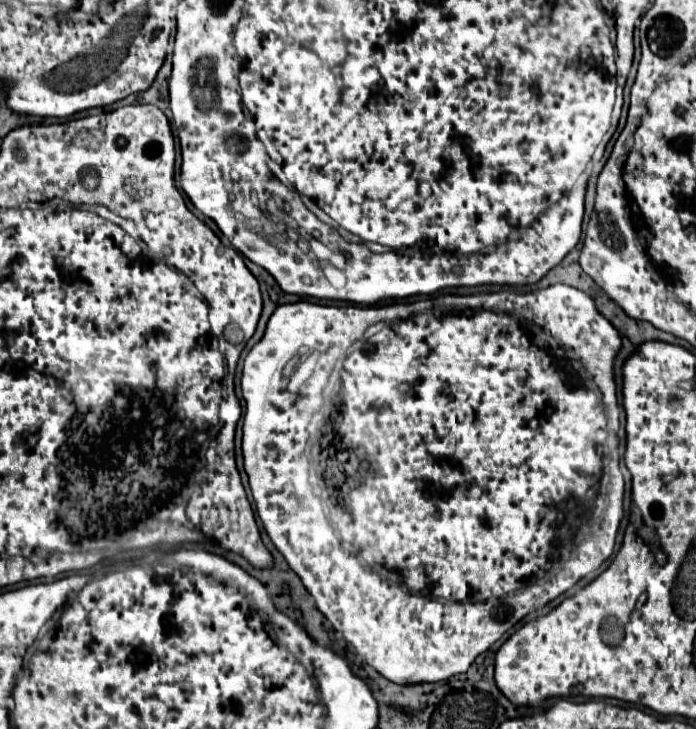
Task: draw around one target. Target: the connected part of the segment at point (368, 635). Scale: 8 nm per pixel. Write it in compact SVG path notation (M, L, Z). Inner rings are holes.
M556 284L556 286L548 286L548 288L546 288L546 290L538 290L538 292L510 292L510 290L500 290L500 292L484 292L484 294L474 294L474 296L454 296L454 294L442 294L442 296L438 296L438 298L428 298L428 300L420 300L420 302L414 302L414 304L388 304L388 306L384 306L384 308L380 308L380 306L356 306L356 304L346 304L346 306L322 306L322 304L312 304L312 302L296 302L296 304L284 304L284 306L278 306L278 308L276 308L276 310L274 310L274 314L272 314L272 316L270 316L270 320L268 320L268 326L266 326L266 332L264 332L264 336L262 336L262 340L260 340L260 342L258 342L258 344L256 344L256 346L254 346L254 348L252 348L252 350L250 350L250 352L248 352L248 356L246 356L246 360L244 360L244 370L242 370L242 380L240 380L240 386L242 386L242 396L244 396L244 400L246 400L246 414L244 414L244 428L242 428L242 430L244 430L244 438L242 438L242 454L244 454L244 470L246 470L246 474L248 474L248 480L250 480L250 490L252 490L252 496L254 496L254 502L256 502L256 508L258 508L258 516L260 516L260 520L262 520L262 524L264 524L264 528L266 528L266 532L268 532L268 536L270 536L270 540L272 540L272 542L274 542L274 546L276 546L276 548L278 548L278 550L280 550L280 552L282 552L282 554L284 554L284 558L286 558L286 560L288 560L288 564L290 564L290 568L292 568L292 570L294 570L294 572L296 572L296 574L298 574L298 576L300 576L300 578L302 578L302 582L304 582L304 586L306 586L306 590L308 590L308 594L310 594L310 596L312 596L312 598L314 598L314 600L316 600L316 606L318 606L318 610L320 610L320 612L322 612L322 614L324 614L324 616L326 616L326 618L328 618L328 620L330 620L330 624L332 624L332 626L334 626L334 630L338 630L338 632L342 632L342 634L344 634L344 638L346 638L346 640L348 640L348 642L350 642L350 644L352 644L352 648L354 648L354 650L356 650L356 654L360 654L360 656L362 656L362 658L364 658L364 660L366 660L366 662L368 662L368 664L370 664L370 666L372 666L372 668L374 668L374 670L378 670L378 672L380 672L380 674L382 674L382 676L386 676L386 678L388 678L388 680L392 680L392 682L398 682L398 684L414 684L414 682L438 682L438 680L448 680L448 678L450 678L450 676L454 676L454 674L460 674L460 672L466 672L466 670L468 670L468 666L470 666L470 664L472 664L472 662L474 662L474 658L476 658L476 656L478 656L478 654L482 654L482 652L486 652L486 650L488 650L488 648L490 648L490 646L492 646L492 644L494 644L494 642L496 642L496 640L500 640L500 638L502 638L502 634L506 634L506 632L508 632L508 630L510 630L510 628L512 628L512 626L514 626L514 624L516 624L516 622L520 622L520 620L522 620L522 618L524 618L524 616L526 616L526 614L528 614L528 612L530 612L530 610L536 610L536 608L540 608L540 606L542 606L542 604L546 604L546 602L550 602L550 600L554 600L554 598L556 598L556 596L560 596L560 594L564 594L564 592L566 592L566 590L570 590L570 588L572 588L572 586L574 586L574 584L576 584L576 582L578 582L578 580L580 580L580 578L582 578L582 576L586 576L586 574L590 574L590 572L592 572L592 570L594 570L594 568L598 568L598 566L600 566L600 564L602 564L602 562L604 562L604 560L606 560L606 558L608 558L608 556L610 556L610 554L612 554L612 548L614 548L614 538L616 538L616 530L618 530L618 524L620 524L620 520L622 520L622 514L624 514L624 512L622 512L622 494L624 494L624 485L625 485L625 484L624 484L624 483L625 483L625 482L624 482L624 478L623 478L623 474L622 474L622 472L621 472L621 470L620 470L620 466L619 466L619 461L620 461L620 458L621 458L621 454L620 454L620 451L619 451L619 438L618 438L618 431L619 431L619 429L620 429L620 427L619 427L619 428L618 428L618 426L620 426L620 420L619 420L619 417L620 417L620 412L621 412L621 407L620 407L620 406L619 406L619 404L618 404L618 401L617 401L617 397L616 397L616 384L615 384L615 380L614 380L614 376L612 376L612 362L614 362L614 356L616 356L616 352L618 352L618 348L620 348L620 334L618 334L618 330L616 330L616 328L614 328L614 326L612 326L612 324L610 324L610 322L608 322L608 320L606 320L606 318L604 318L604 316L602 316L602 314L600 314L600 312L598 312L598 310L596 310L596 306L594 306L594 300L592 300L592 298L590 298L590 296L588 296L588 294L584 294L584 292L580 292L580 290L576 290L576 288L572 288L572 286L566 286L566 284ZM302 346L306 346L306 350L304 350L304 354L306 354L306 356L308 356L308 380L306 380L306 382L304 382L304 384L302 384L302 386L300 386L300 388L294 388L294 390L290 390L290 388L288 388L288 380L290 380L290 378L292 378L292 374L294 374L294 372L284 372L284 368L286 368L286 364L288 364L288 362L290 362L290 360L292 360L292 358L296 358L296 364L300 364L300 362L302 362L302 360L304 360L304 358L306 358L306 356L302 356ZM340 436L344 436L344 440L350 440L350 442L348 442L348 448L352 448L352 458L351 458L351 461L350 461L350 463L353 463L353 462L354 462L354 461L353 461L353 460L355 460L355 459L356 459L356 465L345 465L345 469L344 469L344 470L340 470ZM436 464L452 464L452 468L464 468L464 476L448 476L448 472L444 472L444 468L436 468ZM362 468L368 468L368 476L366 476L366 474L360 474L360 470L362 470ZM582 476L584 476L584 502L582 502L582 496L580 496L580 488L578 488L578 482L580 482L580 478L582 478ZM602 478L603 478L603 488L604 488L604 489L603 489L603 492L604 492L604 516L603 516L603 519L604 519L604 524L602 524L602 521L603 521L603 519L602 519L602 520L601 520L601 521L599 521L599 522L598 522L598 520L596 520L596 516L594 516L594 510L596 510L596 506L598 506L598 500L596 500L596 498L598 498L598 496L600 496L600 492L602 492L602 486L600 486L600 480L602 480ZM332 482L335 482L335 483L336 483L336 482L338 482L338 487L332 487ZM570 548L574 548L574 552L572 552L572 560L568 560L568 564L560 564L560 568L558 568L558 572L556 572L556 574L552 574L552 572L550 572L550 574L548 574L548 576L546 576L546 578L544 578L544 580L536 580L536 578L532 578L532 580L530 580L530 582L528 582L528 580L526 580L526 582L524 582L524 588L520 588L520 578L530 578L530 576L532 576L532 574L538 574L538 572L542 572L542 570L548 570L548 568L550 568L550 562L552 562L552 560L558 560L558 558L562 558L562 556L564 556L564 554L568 554L568 552L570 552ZM420 566L424 566L424 568L425 568L425 569L424 569L424 571L423 571L423 572L420 572L420 576L422 576L422 578L424 578L424 575L425 575L425 578L426 578L426 579L427 579L427 585L428 585L428 576L427 576L427 574L428 574L428 570L427 570L427 569L426 569L426 568L427 568L427 566L430 566L430 590L428 590L428 592L426 592L426 590L424 590L424 592L416 592L416 594L412 594L412 592L411 592L411 591L410 591L410 589L409 589L409 588L410 588L410 586L408 586L408 587L405 587L405 586L406 586L406 584L405 584L405 583L404 583L404 579L403 579L403 576L402 576L402 575L401 575L401 573L400 573L400 569L404 569L404 576L406 576L406 574L408 574L408 576L410 576L410 574L412 574L412 572L414 572L414 574L418 574L418 568L420 568Z

